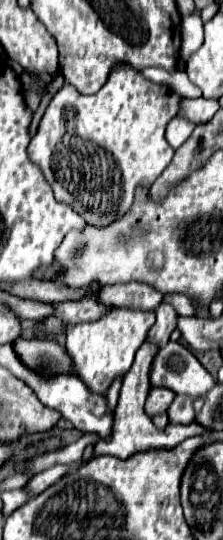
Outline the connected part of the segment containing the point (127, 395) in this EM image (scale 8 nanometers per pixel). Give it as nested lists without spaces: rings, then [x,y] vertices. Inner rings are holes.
[[[148,340],[138,348],[134,364],[128,370],[128,374],[124,376],[124,384],[122,384],[122,390],[120,390],[118,406],[116,406],[116,412],[114,412],[112,434],[110,434],[110,438],[100,440],[96,444],[94,456],[108,454],[108,456],[116,456],[116,458],[130,458],[132,454],[148,452],[148,450],[172,450],[180,442],[184,442],[186,438],[206,433],[206,430],[198,424],[188,424],[188,426],[172,424],[172,432],[168,432],[168,430],[158,432],[158,428],[152,426],[150,416],[146,416],[146,412],[144,412],[144,402],[146,402],[148,392],[150,392],[150,376],[148,374],[150,374],[150,364],[152,364],[152,358],[156,356],[156,350],[158,350],[158,346],[148,342]]]

